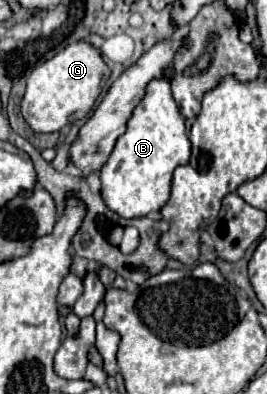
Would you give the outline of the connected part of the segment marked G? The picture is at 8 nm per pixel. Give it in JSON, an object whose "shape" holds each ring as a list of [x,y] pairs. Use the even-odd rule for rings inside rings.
{"shape":[[[78,40],[60,50],[54,58],[36,66],[28,78],[22,98],[22,116],[34,132],[60,132],[66,124],[82,120],[100,96],[110,68],[88,40]]]}

